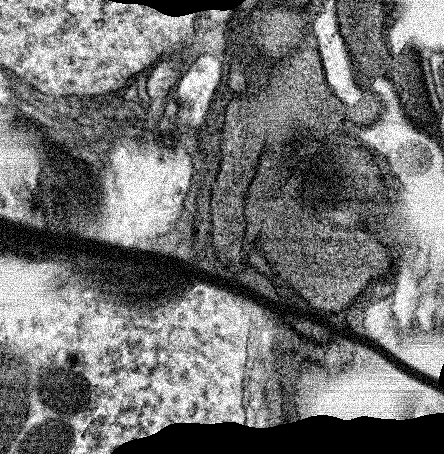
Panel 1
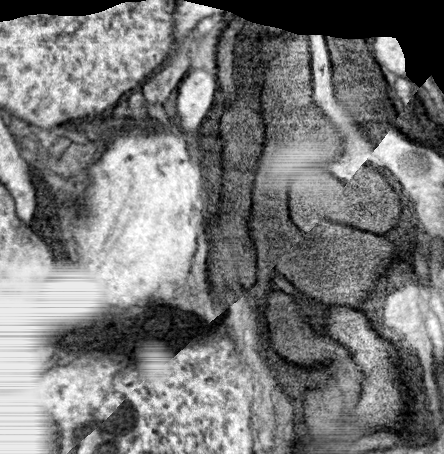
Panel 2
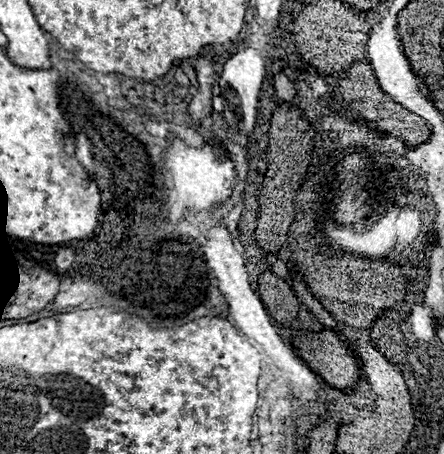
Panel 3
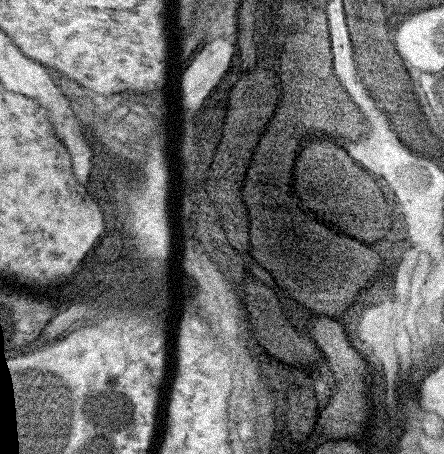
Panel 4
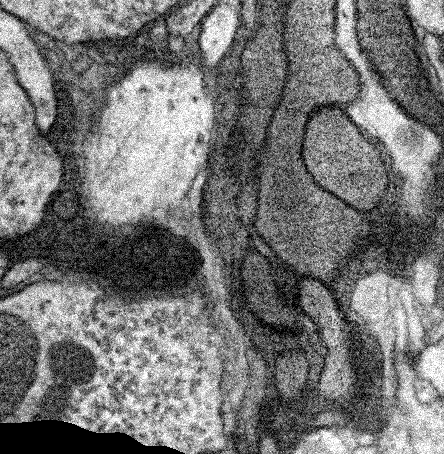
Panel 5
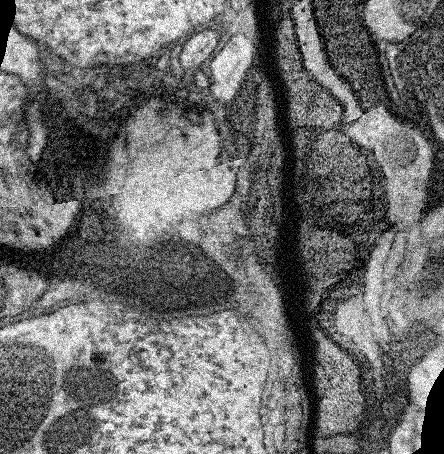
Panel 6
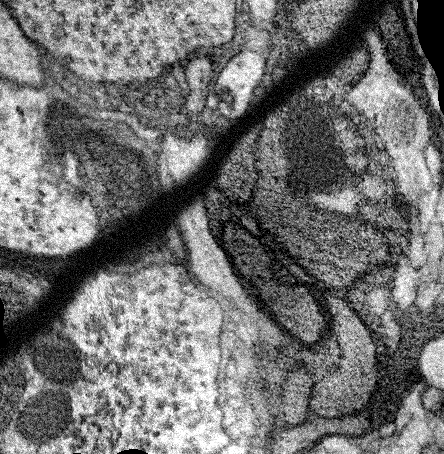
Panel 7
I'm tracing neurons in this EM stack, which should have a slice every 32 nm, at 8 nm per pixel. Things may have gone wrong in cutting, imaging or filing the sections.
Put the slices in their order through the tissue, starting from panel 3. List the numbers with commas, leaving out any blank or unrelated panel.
3, 7, 1, 6, 4, 2, 5

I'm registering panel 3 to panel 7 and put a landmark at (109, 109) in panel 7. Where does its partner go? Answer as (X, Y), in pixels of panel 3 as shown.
(119, 97)

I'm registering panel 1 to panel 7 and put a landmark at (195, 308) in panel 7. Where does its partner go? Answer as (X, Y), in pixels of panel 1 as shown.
(228, 311)

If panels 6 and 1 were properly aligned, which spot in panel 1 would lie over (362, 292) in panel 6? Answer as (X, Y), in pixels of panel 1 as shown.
(393, 295)

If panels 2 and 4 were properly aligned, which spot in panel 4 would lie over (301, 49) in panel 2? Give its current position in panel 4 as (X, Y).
(320, 20)

